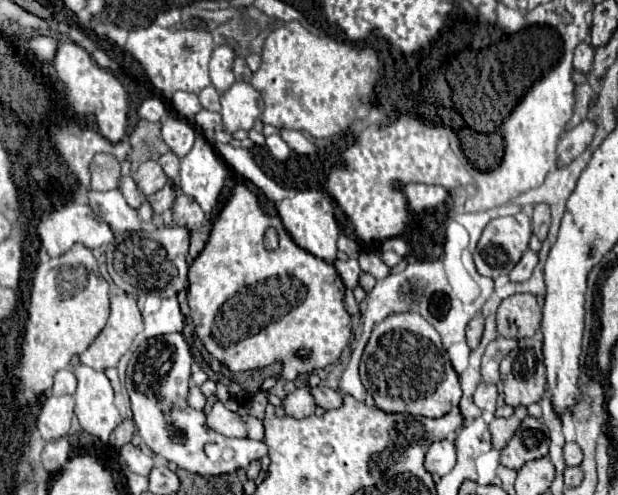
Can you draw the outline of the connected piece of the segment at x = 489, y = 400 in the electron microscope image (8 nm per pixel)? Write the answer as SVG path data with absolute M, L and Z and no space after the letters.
M480 382L474 395L474 403L482 410L494 412L497 404L498 391L495 385Z

